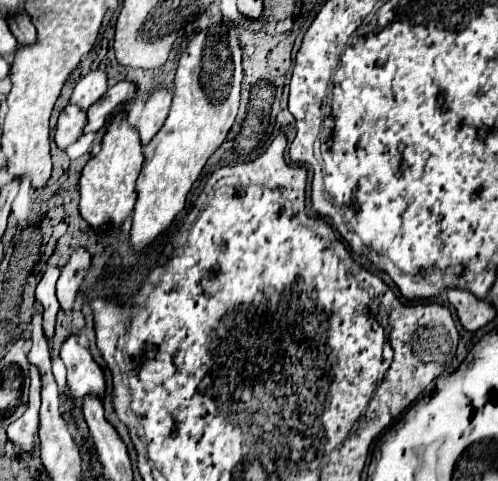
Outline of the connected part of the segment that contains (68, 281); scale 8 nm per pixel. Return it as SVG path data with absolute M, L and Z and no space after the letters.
M76 248L68 262L64 264L62 272L60 272L60 278L58 278L58 284L56 284L56 298L62 306L62 310L70 312L72 304L74 304L74 298L78 294L78 288L80 288L80 282L84 280L86 272L90 268L90 254L86 248Z

